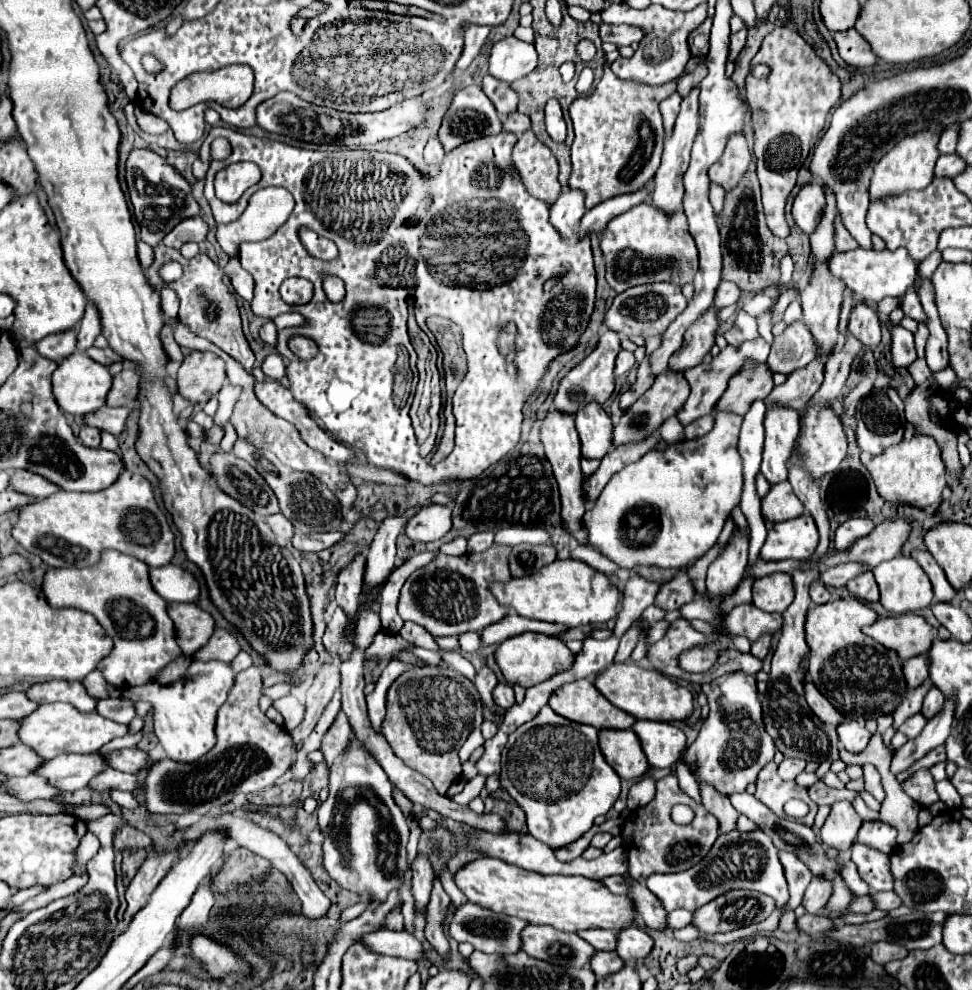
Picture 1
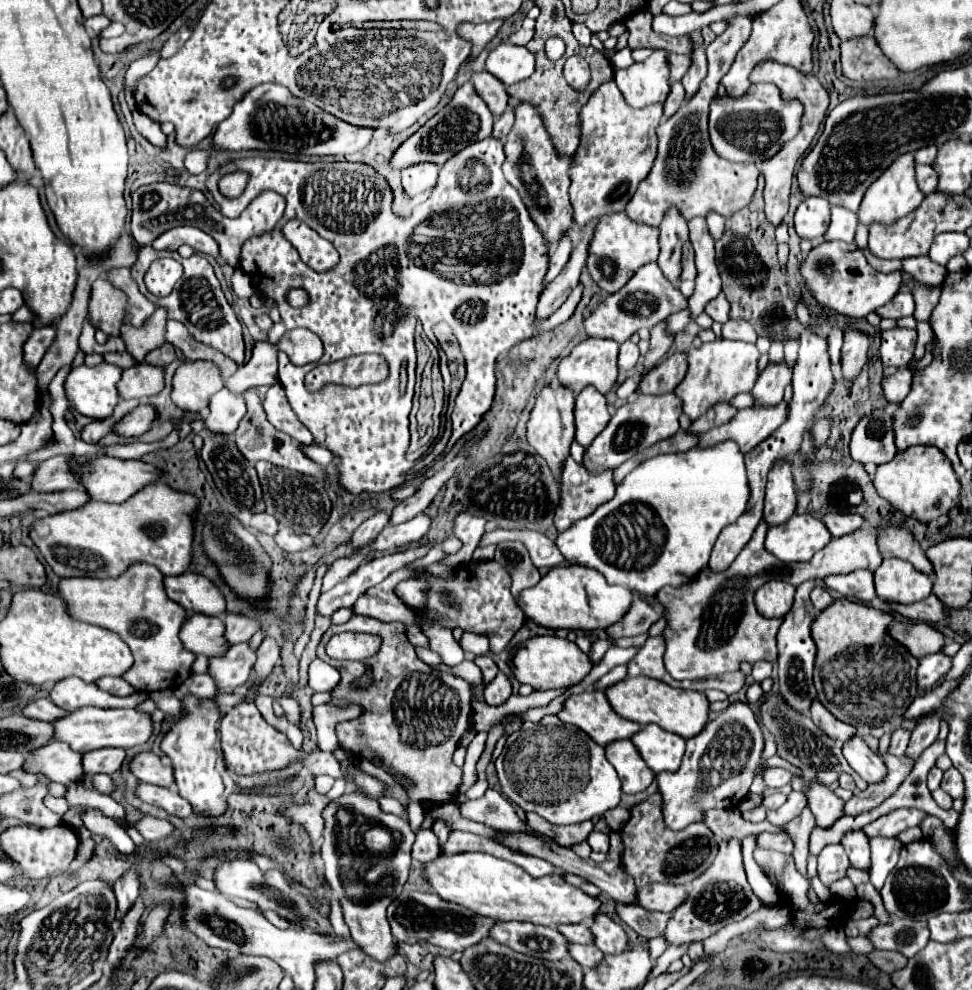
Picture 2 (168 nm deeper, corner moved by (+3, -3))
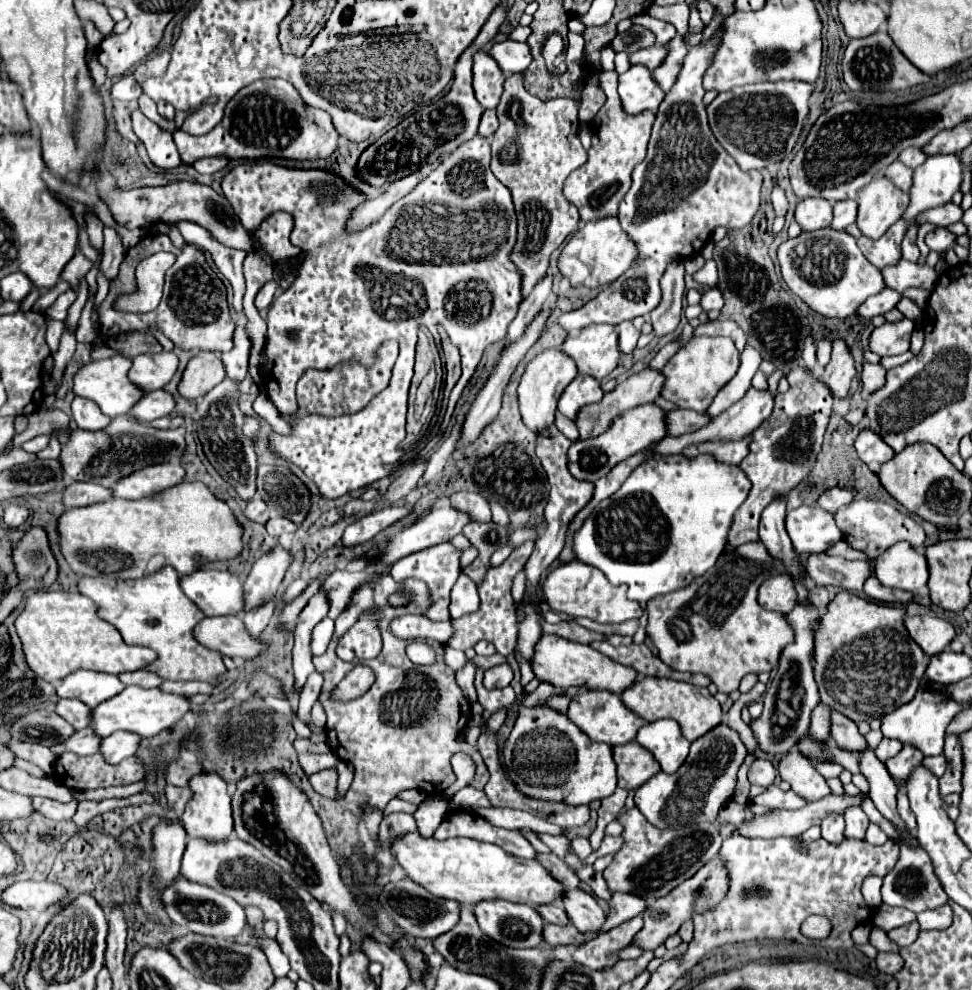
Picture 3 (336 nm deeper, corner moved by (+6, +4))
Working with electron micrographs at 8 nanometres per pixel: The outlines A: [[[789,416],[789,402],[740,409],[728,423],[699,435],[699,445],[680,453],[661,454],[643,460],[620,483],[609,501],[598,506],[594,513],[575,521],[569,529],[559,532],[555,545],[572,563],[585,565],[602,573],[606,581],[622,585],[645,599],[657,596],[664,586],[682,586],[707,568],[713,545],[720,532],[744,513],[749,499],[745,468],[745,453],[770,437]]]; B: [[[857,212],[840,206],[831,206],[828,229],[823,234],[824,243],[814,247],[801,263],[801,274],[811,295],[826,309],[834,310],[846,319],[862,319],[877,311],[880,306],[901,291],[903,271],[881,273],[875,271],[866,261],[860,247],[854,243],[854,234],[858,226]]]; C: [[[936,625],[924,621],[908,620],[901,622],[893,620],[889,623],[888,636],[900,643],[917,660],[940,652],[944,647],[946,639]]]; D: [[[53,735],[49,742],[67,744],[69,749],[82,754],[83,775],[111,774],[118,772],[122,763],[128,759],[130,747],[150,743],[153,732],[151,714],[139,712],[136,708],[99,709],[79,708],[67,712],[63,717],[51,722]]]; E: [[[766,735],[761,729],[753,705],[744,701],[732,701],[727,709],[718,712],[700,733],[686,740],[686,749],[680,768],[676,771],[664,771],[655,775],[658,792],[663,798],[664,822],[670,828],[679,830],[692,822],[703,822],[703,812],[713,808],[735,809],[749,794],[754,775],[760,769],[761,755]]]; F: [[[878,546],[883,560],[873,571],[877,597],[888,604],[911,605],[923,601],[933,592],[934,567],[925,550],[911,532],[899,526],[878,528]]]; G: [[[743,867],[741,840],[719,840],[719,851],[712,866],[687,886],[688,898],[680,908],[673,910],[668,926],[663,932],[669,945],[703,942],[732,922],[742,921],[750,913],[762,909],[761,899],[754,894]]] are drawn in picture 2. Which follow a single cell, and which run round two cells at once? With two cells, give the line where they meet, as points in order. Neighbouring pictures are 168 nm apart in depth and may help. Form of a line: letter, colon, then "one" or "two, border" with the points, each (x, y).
A: two, border (698, 445), (713, 445), (722, 440), (731, 439), (744, 454)
B: two, border (824, 242), (828, 240), (853, 242)
C: one
D: two, border (128, 751), (122, 747), (102, 747), (82, 754)
E: one
F: two, border (883, 558), (897, 557), (907, 560), (921, 572), (932, 576)
G: one

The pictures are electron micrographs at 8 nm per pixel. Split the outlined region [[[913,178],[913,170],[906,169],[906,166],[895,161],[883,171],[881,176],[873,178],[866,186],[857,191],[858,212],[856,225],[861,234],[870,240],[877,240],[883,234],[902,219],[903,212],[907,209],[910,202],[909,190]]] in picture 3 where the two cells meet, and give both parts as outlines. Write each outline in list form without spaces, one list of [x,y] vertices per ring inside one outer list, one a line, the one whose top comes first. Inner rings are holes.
[[[895,161],[892,165],[889,165],[885,171],[883,171],[882,175],[888,181],[891,181],[898,190],[909,193],[913,178],[913,170],[906,169],[906,166],[902,165],[898,161]]]
[[[881,175],[857,191],[856,202],[856,225],[864,237],[877,240],[902,219],[910,198],[909,193],[901,192]]]

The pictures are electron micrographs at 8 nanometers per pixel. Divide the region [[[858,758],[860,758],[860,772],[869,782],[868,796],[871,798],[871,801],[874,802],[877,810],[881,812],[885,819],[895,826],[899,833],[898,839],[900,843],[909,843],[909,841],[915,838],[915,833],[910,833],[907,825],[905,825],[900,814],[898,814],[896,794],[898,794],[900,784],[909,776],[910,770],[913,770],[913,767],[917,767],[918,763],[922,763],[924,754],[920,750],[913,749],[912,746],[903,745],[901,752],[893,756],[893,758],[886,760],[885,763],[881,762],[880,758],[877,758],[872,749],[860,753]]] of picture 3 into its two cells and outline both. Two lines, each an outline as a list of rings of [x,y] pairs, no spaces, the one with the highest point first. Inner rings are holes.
[[[903,745],[903,749],[899,754],[885,761],[885,767],[893,781],[901,784],[909,776],[910,770],[917,767],[918,763],[922,763],[923,758],[924,754],[920,750]]]
[[[868,749],[864,753],[858,755],[860,758],[860,772],[869,782],[868,796],[877,810],[891,822],[899,833],[898,839],[900,843],[909,843],[915,838],[915,833],[910,833],[907,825],[898,814],[896,794],[900,784],[893,781],[888,770],[886,770],[885,763],[877,758],[874,750]]]

